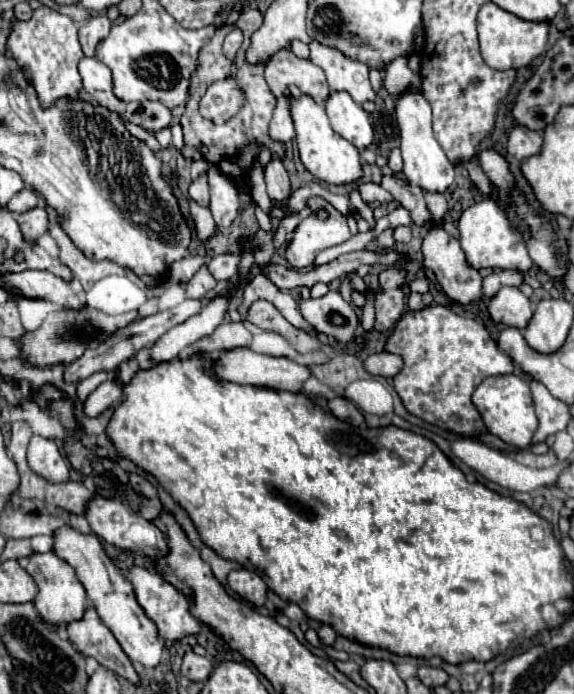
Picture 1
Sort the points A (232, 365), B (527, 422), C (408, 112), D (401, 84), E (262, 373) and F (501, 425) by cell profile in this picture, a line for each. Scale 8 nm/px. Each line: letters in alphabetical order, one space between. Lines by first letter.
A E
B F
C
D

